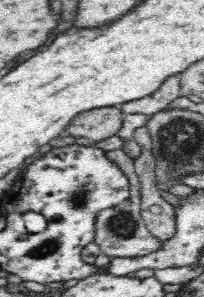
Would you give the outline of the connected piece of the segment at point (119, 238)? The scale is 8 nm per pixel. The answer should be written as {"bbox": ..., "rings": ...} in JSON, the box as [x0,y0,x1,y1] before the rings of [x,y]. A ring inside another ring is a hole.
{"bbox":[92,197,160,258],"rings":[[[127,197],[117,205],[104,208],[94,214],[92,241],[101,249],[102,254],[110,258],[138,257],[160,250],[160,240],[149,232],[140,212],[140,204],[135,204]]]}

